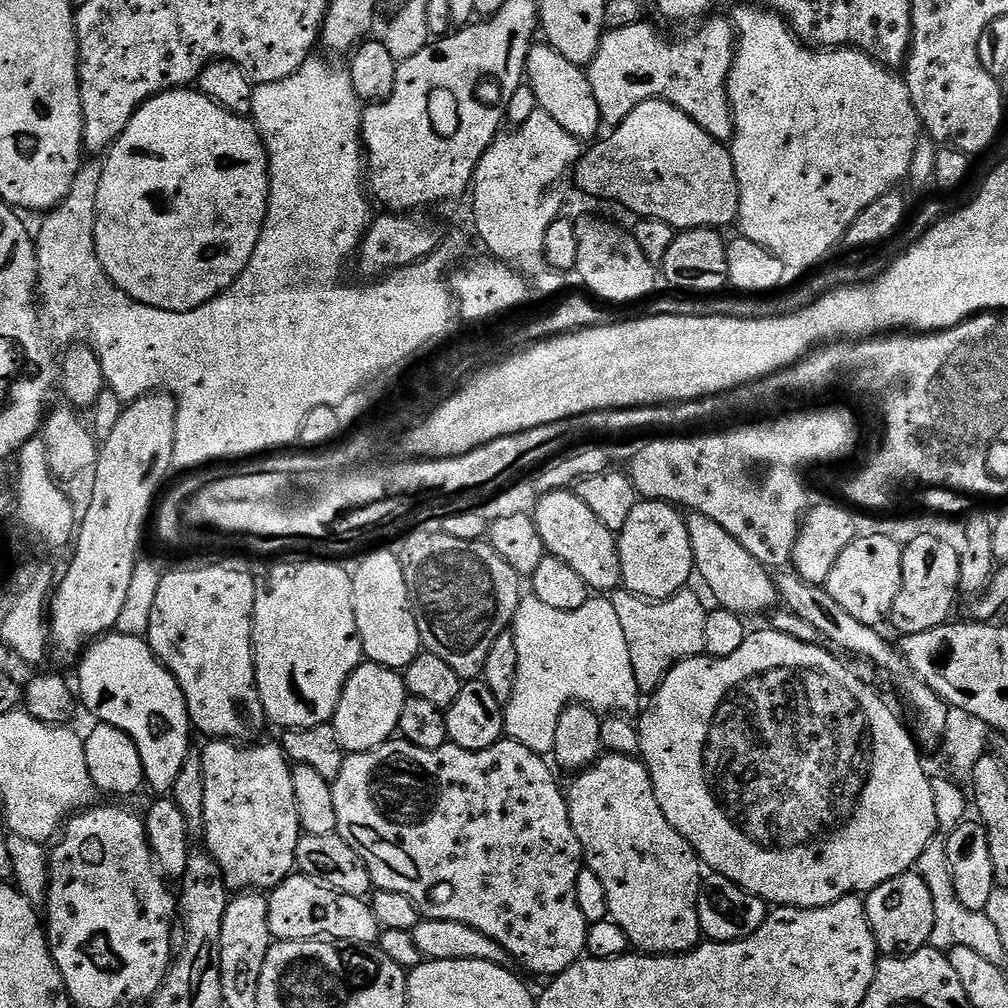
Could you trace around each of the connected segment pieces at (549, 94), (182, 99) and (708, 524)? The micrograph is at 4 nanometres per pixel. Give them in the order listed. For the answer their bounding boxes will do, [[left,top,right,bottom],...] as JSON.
[[526,42,601,142],[94,87,272,312],[686,512,778,618]]

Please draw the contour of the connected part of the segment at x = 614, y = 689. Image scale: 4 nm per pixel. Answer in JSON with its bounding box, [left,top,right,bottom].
[504,594,642,757]

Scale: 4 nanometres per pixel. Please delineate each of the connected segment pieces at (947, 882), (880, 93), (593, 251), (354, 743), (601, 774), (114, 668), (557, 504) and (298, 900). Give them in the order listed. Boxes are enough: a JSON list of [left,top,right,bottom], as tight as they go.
[[915,834,1006,965],[728,8,922,272],[574,218,658,304],[330,662,408,753],[566,754,702,956],[78,630,194,794],[534,491,622,594],[268,874,382,946]]

